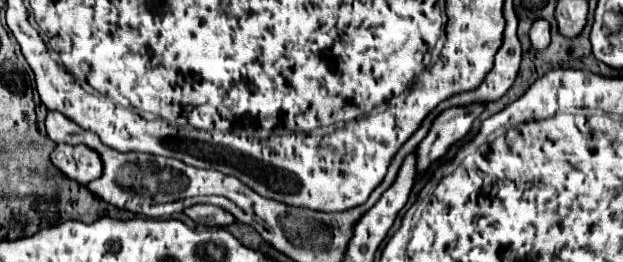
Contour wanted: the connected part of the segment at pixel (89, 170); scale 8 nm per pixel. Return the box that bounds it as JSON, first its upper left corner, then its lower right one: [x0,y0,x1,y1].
[50,144,104,184]

